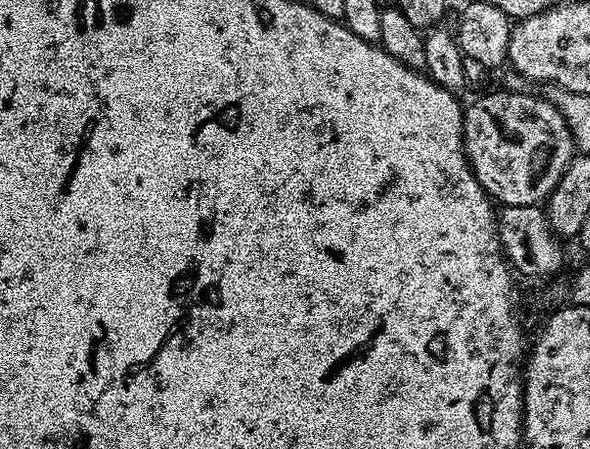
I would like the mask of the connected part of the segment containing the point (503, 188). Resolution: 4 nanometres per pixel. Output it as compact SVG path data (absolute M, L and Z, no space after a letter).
M496 90L493 94L484 94L472 107L469 105L465 109L464 151L468 157L468 163L472 165L474 176L480 181L488 197L504 206L534 206L551 198L554 188L562 180L562 176L574 157L572 130L568 127L568 121L564 119L562 112L558 112L556 105L548 101L547 97L535 98L532 94L519 94L516 90Z

